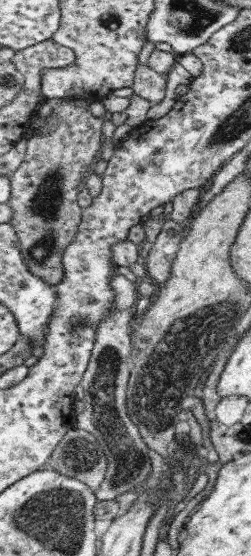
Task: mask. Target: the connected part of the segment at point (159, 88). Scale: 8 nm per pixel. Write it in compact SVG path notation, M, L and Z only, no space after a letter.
M138 64L131 88L133 94L137 94L158 106L166 94L167 78L165 74L152 70L147 64Z

